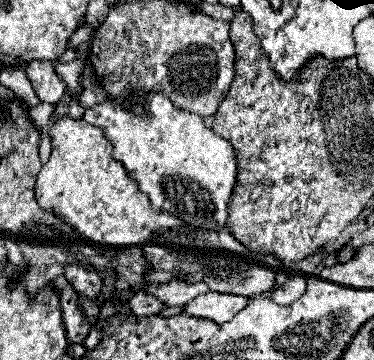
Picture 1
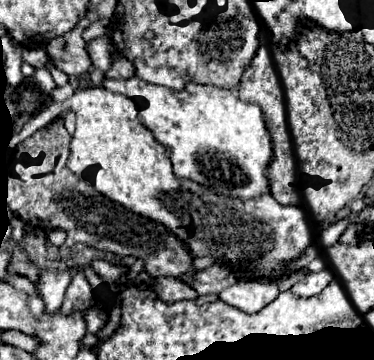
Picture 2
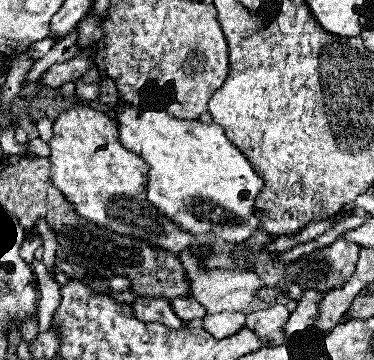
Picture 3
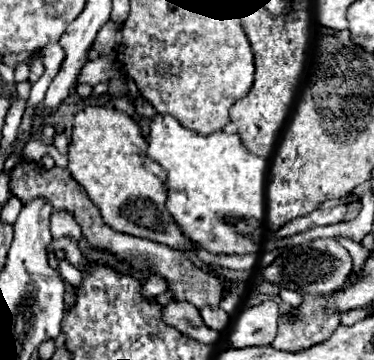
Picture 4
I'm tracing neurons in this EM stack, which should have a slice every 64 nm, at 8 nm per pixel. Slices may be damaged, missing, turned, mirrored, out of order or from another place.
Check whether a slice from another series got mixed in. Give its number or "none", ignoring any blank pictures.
none

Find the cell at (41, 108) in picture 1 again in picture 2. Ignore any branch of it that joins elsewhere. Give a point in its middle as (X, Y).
(61, 95)

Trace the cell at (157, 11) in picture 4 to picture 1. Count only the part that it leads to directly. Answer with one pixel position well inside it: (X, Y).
(144, 48)

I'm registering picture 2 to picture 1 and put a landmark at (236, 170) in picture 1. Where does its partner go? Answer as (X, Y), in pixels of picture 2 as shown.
(265, 134)

